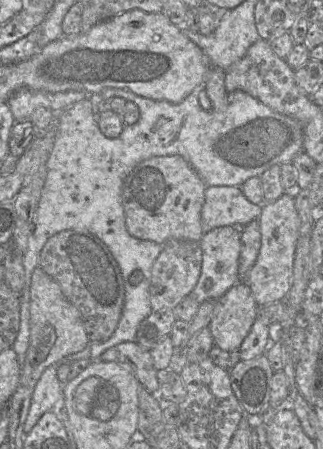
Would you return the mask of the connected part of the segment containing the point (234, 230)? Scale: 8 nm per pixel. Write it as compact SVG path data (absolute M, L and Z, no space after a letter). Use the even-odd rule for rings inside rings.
M117 88L104 89L100 94L105 101L121 97L134 103L140 112L139 120L133 125L124 125L119 137L109 139L99 129L98 117L94 115L88 98L59 113L56 122L56 137L46 163L46 177L34 215L34 231L29 237L27 250L23 256L25 285L30 287L32 273L39 266L42 248L49 238L61 231L87 230L101 239L111 251L124 279L125 301L120 320L112 336L102 343L91 344L91 359L101 359L101 355L106 350L120 343L136 342L139 325L153 311L150 304L149 279L154 261L159 256L163 246L150 240L137 239L129 234L126 228L121 197L123 182L138 163L152 157L180 155L207 185L205 202L201 212L204 232L200 240L202 248L201 275L194 290L189 294L198 303L202 303L208 299L218 300L231 287L240 282L238 267L241 250L241 228L254 220L258 220L262 211L262 205L251 203L243 195L241 186L252 177L260 177L274 165L292 163L297 155L304 152L303 130L300 123L291 117L276 112L244 91L230 92L227 108L222 112L205 111L200 106L195 91L178 104L144 98L131 91ZM135 270L140 270L144 275L139 284L129 282L129 277ZM206 280L212 282L210 289L205 288Z

